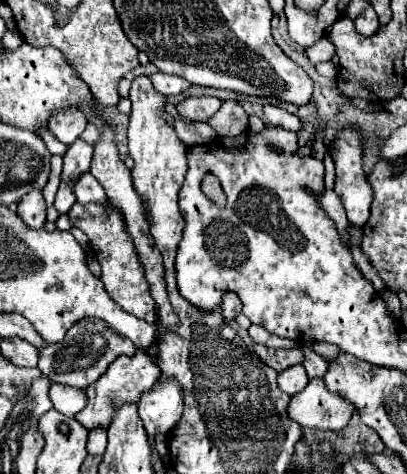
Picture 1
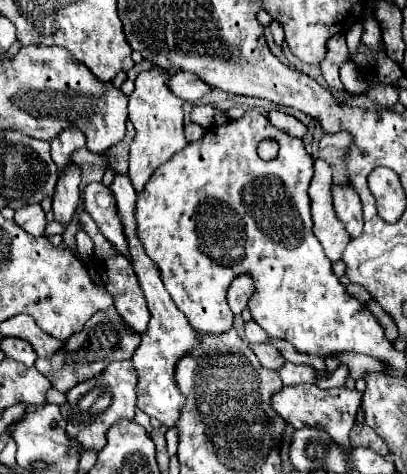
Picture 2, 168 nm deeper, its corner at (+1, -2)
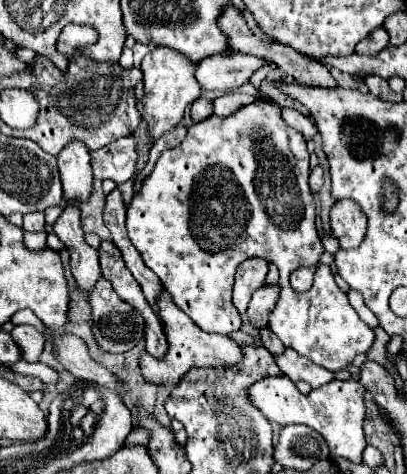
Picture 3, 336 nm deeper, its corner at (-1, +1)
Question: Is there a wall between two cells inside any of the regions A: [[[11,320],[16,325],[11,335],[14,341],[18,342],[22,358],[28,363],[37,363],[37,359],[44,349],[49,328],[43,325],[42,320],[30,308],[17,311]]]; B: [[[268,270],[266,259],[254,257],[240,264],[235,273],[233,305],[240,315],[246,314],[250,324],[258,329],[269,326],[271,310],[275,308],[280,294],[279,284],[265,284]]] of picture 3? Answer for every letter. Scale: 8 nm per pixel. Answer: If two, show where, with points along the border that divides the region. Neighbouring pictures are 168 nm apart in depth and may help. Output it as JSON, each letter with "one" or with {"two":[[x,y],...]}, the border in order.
{"A":{"two":[[16,325],[31,324],[45,334]]},"B":{"two":[[265,284],[249,298],[246,313]]}}

